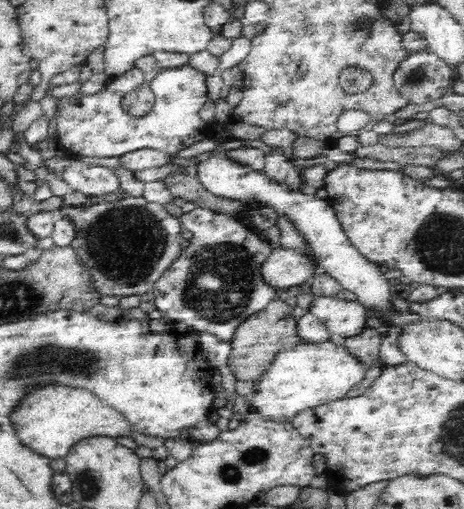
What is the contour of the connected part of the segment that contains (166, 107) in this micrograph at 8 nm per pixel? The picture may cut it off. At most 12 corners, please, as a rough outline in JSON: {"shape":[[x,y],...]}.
{"shape":[[142,70],[70,97],[56,117],[66,151],[167,156],[213,138],[200,112],[206,74],[160,70],[152,110],[132,117],[126,93]]}

